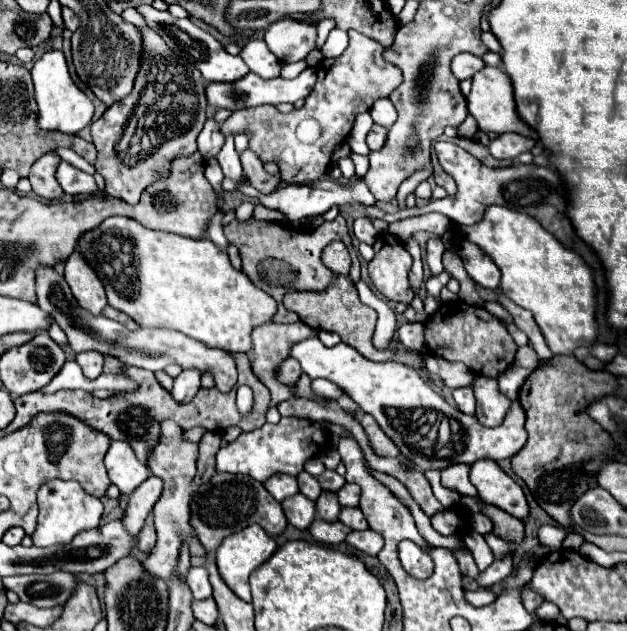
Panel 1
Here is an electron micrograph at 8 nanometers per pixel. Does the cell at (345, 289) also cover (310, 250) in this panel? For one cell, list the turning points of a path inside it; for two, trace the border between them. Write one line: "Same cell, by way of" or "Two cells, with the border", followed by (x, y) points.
Two cells, with the border (310, 291), (322, 292), (331, 283), (333, 273), (322, 263), (321, 256), (326, 245), (339, 241)

